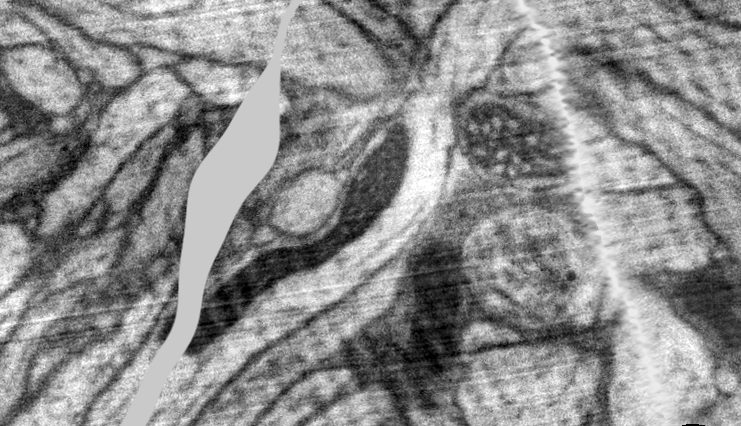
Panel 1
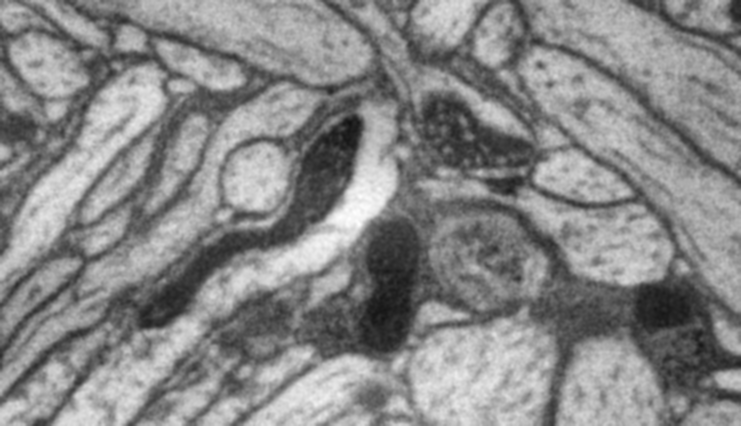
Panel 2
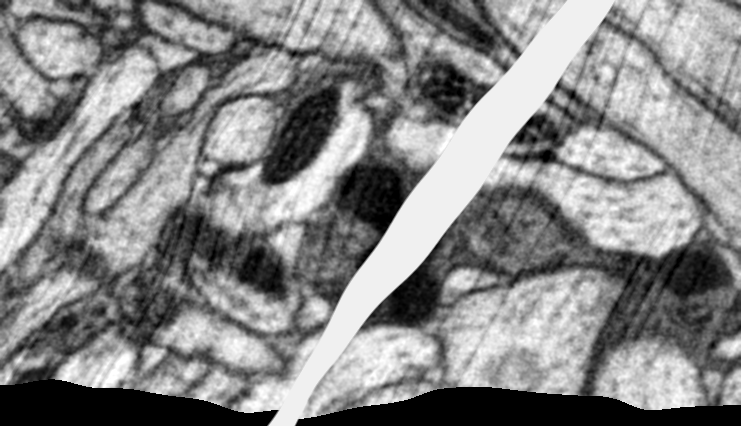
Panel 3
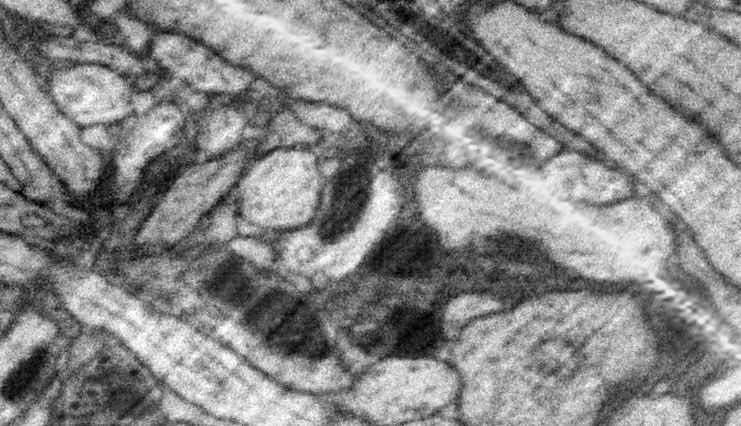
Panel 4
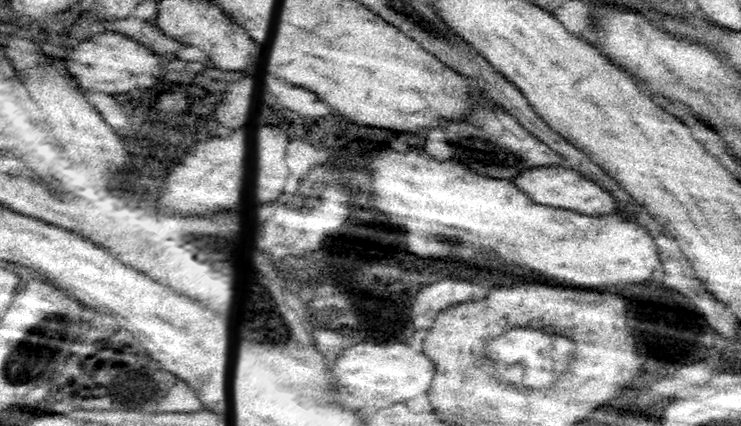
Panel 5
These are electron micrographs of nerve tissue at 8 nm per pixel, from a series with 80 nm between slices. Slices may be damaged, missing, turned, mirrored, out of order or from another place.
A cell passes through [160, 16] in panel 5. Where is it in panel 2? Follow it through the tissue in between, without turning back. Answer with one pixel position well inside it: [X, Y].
[215, 73]

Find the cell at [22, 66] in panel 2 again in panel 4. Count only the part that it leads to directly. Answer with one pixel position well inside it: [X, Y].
[92, 95]

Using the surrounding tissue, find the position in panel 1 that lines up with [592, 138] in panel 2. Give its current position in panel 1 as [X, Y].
[624, 130]

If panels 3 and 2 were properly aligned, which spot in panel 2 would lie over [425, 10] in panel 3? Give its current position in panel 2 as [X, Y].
[438, 60]

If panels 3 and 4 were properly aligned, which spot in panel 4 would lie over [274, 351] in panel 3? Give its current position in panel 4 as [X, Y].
[301, 400]

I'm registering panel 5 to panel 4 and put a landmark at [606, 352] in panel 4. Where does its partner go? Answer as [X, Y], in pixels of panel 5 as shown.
[580, 353]

